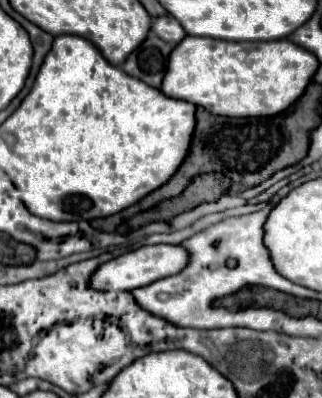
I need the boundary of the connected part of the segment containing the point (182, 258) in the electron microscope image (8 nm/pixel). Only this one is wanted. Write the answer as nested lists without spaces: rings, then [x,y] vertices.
[[[156,244],[156,246],[142,246],[138,250],[130,250],[122,256],[116,256],[108,262],[104,262],[92,276],[90,276],[90,288],[104,290],[104,292],[118,292],[118,290],[134,290],[146,284],[152,284],[154,280],[172,276],[180,272],[188,262],[188,252],[182,246],[172,244]]]

